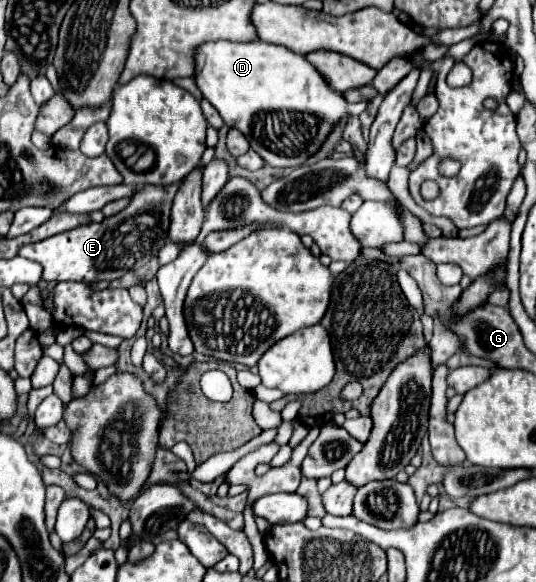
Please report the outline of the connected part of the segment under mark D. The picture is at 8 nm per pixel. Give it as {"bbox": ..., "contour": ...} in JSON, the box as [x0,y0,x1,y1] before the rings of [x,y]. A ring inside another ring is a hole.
{"bbox":[197,41,367,169],"contour":[[[217,41],[201,45],[197,53],[197,85],[203,97],[209,99],[211,105],[221,113],[225,123],[239,129],[247,137],[253,151],[257,151],[267,165],[281,169],[301,167],[321,149],[321,145],[341,119],[359,115],[367,107],[367,103],[347,103],[347,99],[329,85],[329,81],[305,59],[305,55],[263,41]]]}

